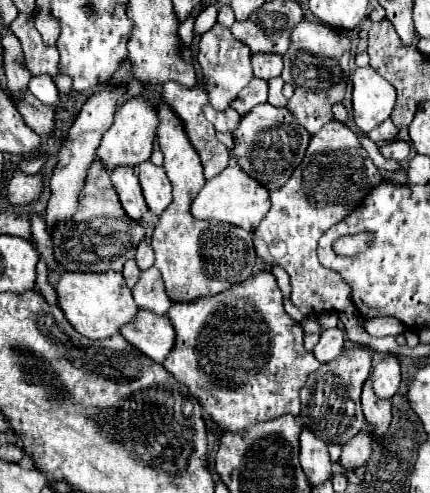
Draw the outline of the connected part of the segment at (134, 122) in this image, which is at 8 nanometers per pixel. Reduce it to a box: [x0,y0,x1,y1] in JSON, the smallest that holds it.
[96,97,158,169]

